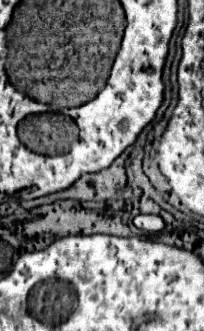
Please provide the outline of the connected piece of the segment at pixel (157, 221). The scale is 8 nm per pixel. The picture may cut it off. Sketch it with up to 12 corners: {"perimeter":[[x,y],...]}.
{"perimeter":[[138,214],[134,226],[156,234],[164,228],[164,220],[154,214]]}

